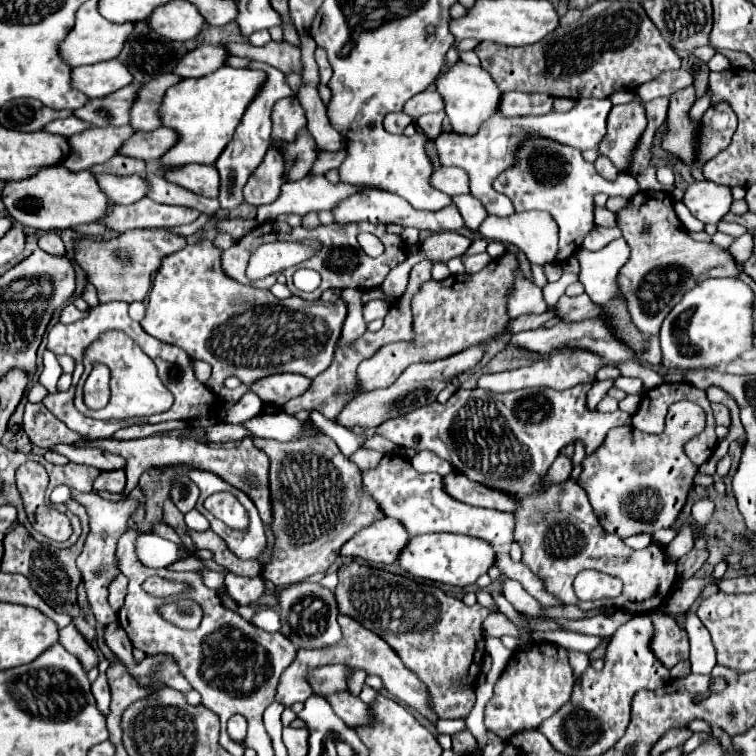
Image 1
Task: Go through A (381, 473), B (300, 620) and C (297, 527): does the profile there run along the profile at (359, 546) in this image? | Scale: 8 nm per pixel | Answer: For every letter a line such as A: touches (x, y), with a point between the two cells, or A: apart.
A: touches (402, 523)
B: apart
C: touches (359, 531)

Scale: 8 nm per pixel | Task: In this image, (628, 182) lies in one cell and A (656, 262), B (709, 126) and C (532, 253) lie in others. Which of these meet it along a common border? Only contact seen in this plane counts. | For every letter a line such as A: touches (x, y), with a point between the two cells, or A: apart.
A: touches (634, 195)
B: apart
C: touches (553, 220)

